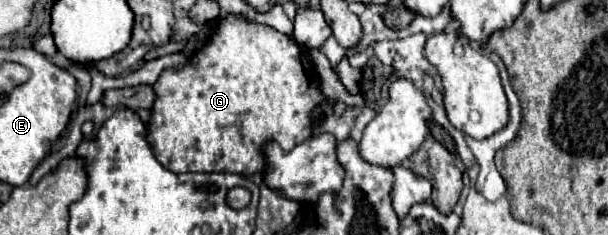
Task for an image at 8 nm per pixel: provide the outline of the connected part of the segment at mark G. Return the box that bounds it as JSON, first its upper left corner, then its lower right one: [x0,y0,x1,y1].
[147,16,327,176]

